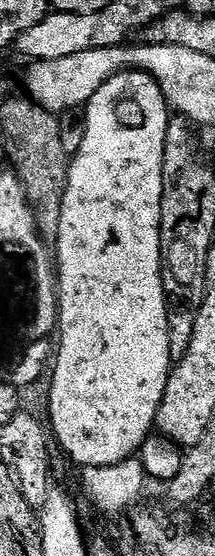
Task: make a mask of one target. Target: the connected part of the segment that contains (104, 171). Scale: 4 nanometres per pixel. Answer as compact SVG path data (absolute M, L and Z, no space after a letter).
M130 71L117 74L113 78L109 78L109 82L105 82L105 86L101 86L101 90L97 90L97 94L93 94L93 98L85 106L85 115L87 117L87 125L85 126L85 142L81 142L81 150L77 150L77 154L70 157L69 163L69 178L67 179L67 189L65 190L65 198L61 206L61 226L59 227L59 238L57 247L59 247L59 258L57 254L57 291L59 294L59 318L57 321L57 337L59 336L59 344L57 340L57 355L53 360L53 371L51 376L51 424L49 420L49 428L59 439L59 444L79 463L83 468L100 468L109 464L119 464L122 460L130 460L143 447L143 443L147 441L148 436L152 435L155 428L155 419L157 418L157 410L161 406L161 398L165 398L165 386L171 377L171 369L173 361L171 358L171 347L169 346L169 318L167 317L167 292L163 288L163 251L161 250L161 198L163 197L163 155L165 154L165 138L167 137L167 126L169 123L169 105L167 99L163 96L163 91L157 86L157 82L149 74L144 72Z

